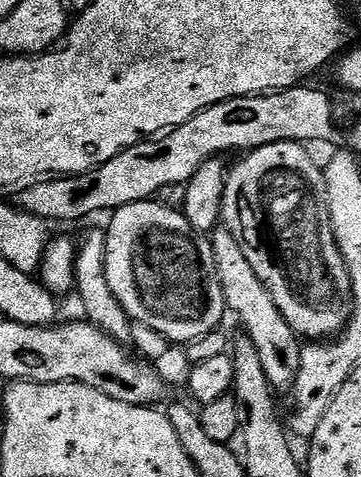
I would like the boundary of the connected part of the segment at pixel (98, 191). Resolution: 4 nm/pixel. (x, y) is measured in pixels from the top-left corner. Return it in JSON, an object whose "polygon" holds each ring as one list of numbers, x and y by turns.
{"polygon":[[302,83,294,89,280,89,277,93,257,93,254,97,236,97,215,103,187,119,187,123,177,129,124,149,115,155,115,159,90,173,74,177,54,176,22,188,20,208,46,223,81,221,92,213,108,214,125,205,156,198,157,192,168,185,186,186,203,163,220,158,225,155,221,153,229,153,232,149,252,151,284,141,329,141,337,133,333,101,323,90,309,87]]}

